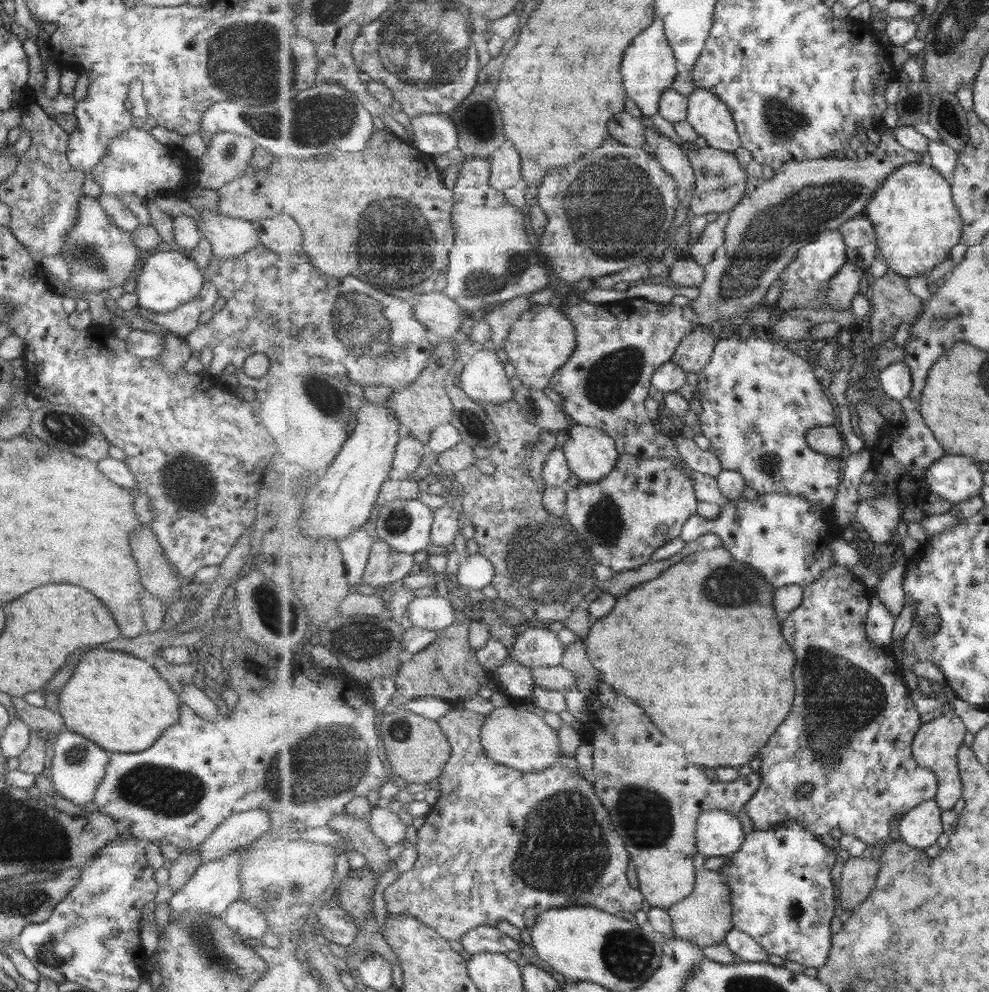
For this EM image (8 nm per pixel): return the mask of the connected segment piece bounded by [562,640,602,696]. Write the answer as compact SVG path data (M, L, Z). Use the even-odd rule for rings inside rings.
M578 640L576 643L566 646L562 666L575 674L576 689L586 696L598 694L598 686L602 682L601 674L591 663L585 642Z

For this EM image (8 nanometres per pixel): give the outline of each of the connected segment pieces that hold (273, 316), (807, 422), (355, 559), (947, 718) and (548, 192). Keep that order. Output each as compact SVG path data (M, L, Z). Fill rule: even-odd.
M261 244L254 246L252 249L253 250L249 250L249 252L245 252L245 254L241 254L241 256L237 258L223 259L213 255L208 261L209 264L207 264L205 272L202 273L204 282L212 284L216 288L218 296L226 300L224 307L218 312L219 322L217 322L217 316L214 316L215 322L209 320L203 324L197 325L189 334L183 337L192 351L196 350L200 352L200 350L205 347L212 350L213 357L205 374L222 379L225 375L225 366L227 366L227 364L233 364L239 389L249 396L261 396L271 385L276 383L277 379L282 379L283 377L291 378L294 374L301 376L317 372L338 378L343 384L357 383L362 388L368 386L384 386L395 391L415 382L417 377L421 374L421 370L425 370L425 366L427 366L427 362L429 362L429 356L431 356L431 350L433 350L435 343L438 341L431 336L426 326L414 317L412 304L407 299L387 294L386 291L373 286L371 283L359 280L359 278L353 278L353 276L335 278L325 274L313 265L310 265L306 254L303 256L277 256ZM253 353L263 353L270 362L268 371L262 378L254 379L248 377L242 370L244 360Z
M751 335L747 338L734 338L719 339L717 346L715 347L712 361L698 373L699 401L702 404L702 413L698 415L699 425L702 434L710 439L710 447L721 461L725 470L736 470L743 475L747 486L755 489L759 494L777 493L784 495L801 495L803 498L809 499L811 502L819 503L819 506L829 507L838 496L838 488L842 484L841 482L841 466L839 466L839 460L836 457L827 456L827 454L821 454L819 451L813 450L808 442L808 433L815 427L822 427L825 424L835 424L837 416L835 416L835 410L833 410L833 401L827 389L820 382L820 371L818 367L812 361L807 361L805 356L798 353L796 347L785 344L775 344L775 342L767 342L760 336Z
M361 528L355 529L348 537L342 538L338 542L351 585L363 584L374 541L375 535L367 534Z
M945 712L940 717L923 723L912 745L912 753L919 766L927 767L938 776L938 793L934 799L943 811L951 810L963 796L964 784L958 767L958 752L967 732L964 720L956 712Z
M613 137L606 140L605 144L597 150L591 150L587 152L579 162L573 162L573 164L567 164L567 166L561 166L557 168L555 172L550 172L546 174L543 178L543 186L538 188L538 201L537 204L545 211L545 214L550 220L549 226L546 228L545 234L540 236L540 253L546 258L546 264L549 269L552 270L553 276L556 276L568 284L569 291L573 292L576 288L577 282L581 282L583 278L589 278L593 280L594 278L599 278L599 276L607 276L607 274L615 274L615 272L621 272L626 268L631 268L631 266L640 265L641 263L647 263L651 258L655 258L658 255L658 251L662 248L662 242L667 238L667 230L671 228L673 220L675 220L675 214L677 214L677 209L681 207L683 202L680 201L680 192L678 191L677 184L673 179L673 176L669 174L647 150L643 150L640 147L626 146L621 144Z

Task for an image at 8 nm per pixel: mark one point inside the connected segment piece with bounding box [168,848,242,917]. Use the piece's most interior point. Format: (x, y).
(213, 886)

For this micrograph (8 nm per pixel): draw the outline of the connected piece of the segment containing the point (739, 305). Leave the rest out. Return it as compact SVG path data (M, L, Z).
M882 126L879 131L880 145L864 160L839 160L832 156L829 159L794 161L774 173L768 181L747 174L747 190L739 204L730 212L725 229L725 242L715 252L713 262L705 265L706 277L699 288L699 295L689 302L699 315L702 326L717 329L724 322L741 321L743 316L751 311L753 304L762 303L771 284L798 258L798 253L804 245L813 240L819 232L835 230L857 214L865 213L871 196L877 193L895 170L903 165L924 162L919 158L919 154L896 144L892 130Z

